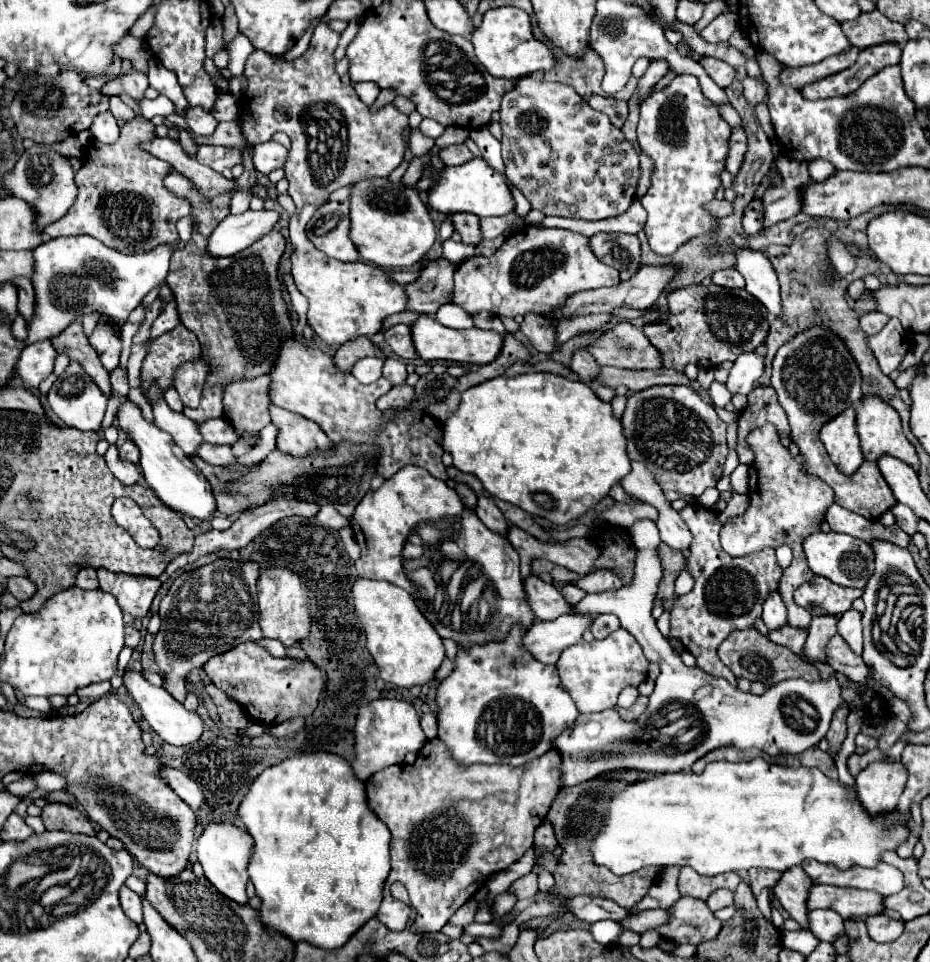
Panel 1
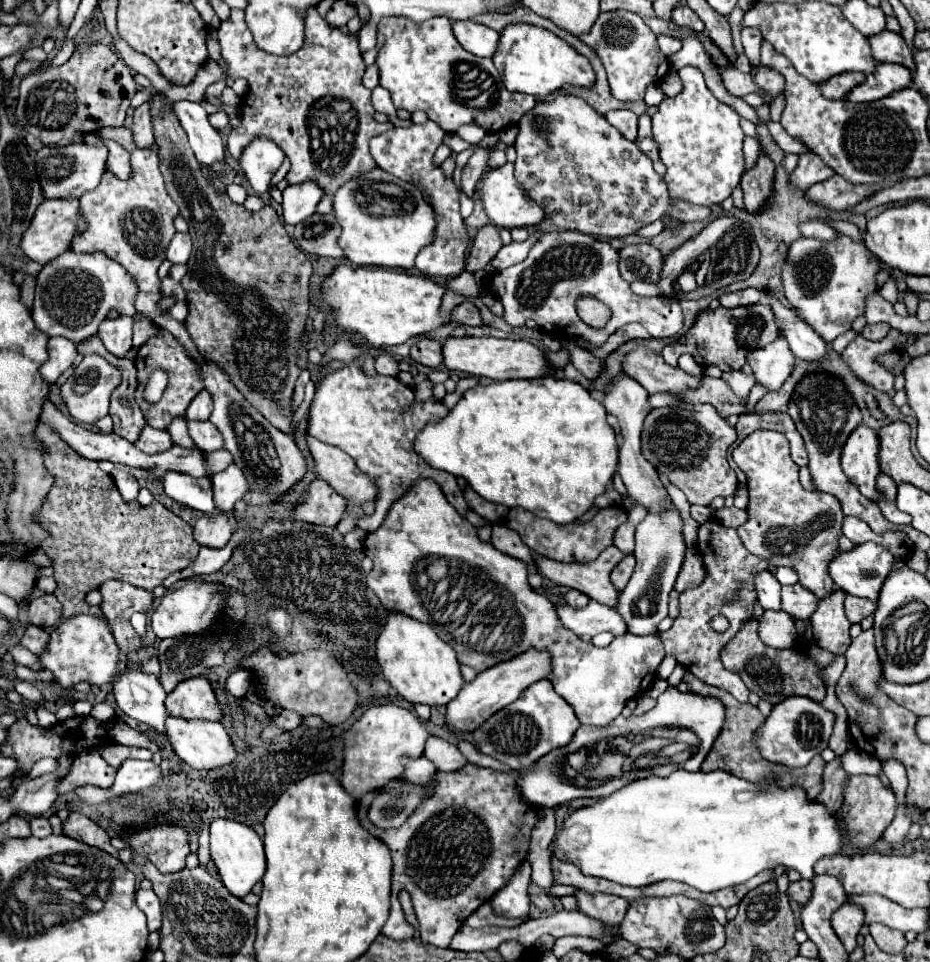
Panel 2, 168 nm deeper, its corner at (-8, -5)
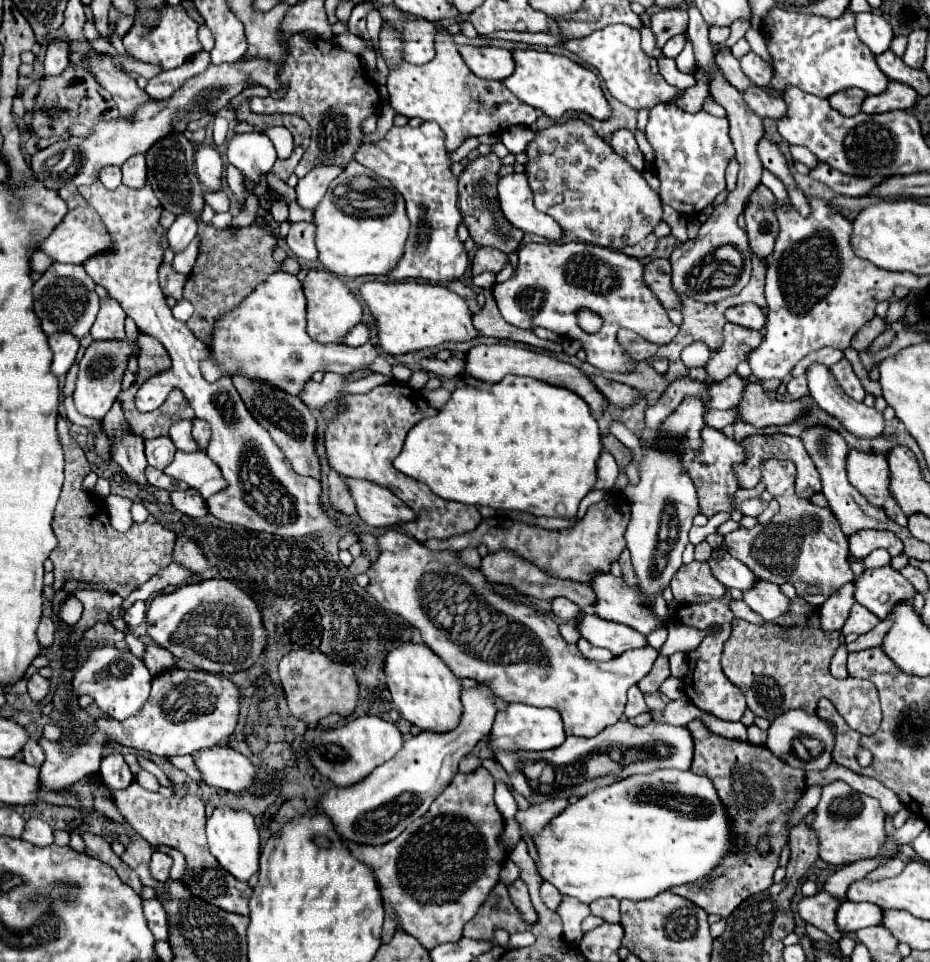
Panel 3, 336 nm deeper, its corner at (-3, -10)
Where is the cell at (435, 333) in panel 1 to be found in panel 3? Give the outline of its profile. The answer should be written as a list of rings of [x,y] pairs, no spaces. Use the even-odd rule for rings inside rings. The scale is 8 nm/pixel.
[[[480,344],[480,346],[474,346],[466,356],[466,372],[472,374],[474,378],[482,380],[482,382],[488,382],[488,384],[496,384],[508,374],[528,376],[528,378],[536,378],[536,380],[542,380],[546,384],[562,386],[562,388],[568,388],[568,390],[576,392],[590,406],[592,412],[604,412],[606,406],[608,406],[608,400],[600,394],[600,390],[594,386],[594,382],[580,368],[576,368],[568,362],[562,362],[558,358],[552,358],[548,354],[528,350],[528,348],[506,346],[506,344],[494,344],[494,346],[482,346]]]

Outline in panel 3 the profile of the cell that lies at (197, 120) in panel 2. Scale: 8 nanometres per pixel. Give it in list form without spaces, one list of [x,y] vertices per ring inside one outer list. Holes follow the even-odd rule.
[[[194,144],[196,148],[196,172],[200,182],[210,192],[222,190],[222,158],[220,154],[204,144]]]

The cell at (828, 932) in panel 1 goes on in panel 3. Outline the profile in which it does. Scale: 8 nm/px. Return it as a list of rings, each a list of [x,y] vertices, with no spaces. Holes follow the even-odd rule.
[[[842,902],[836,914],[840,932],[856,932],[860,928],[882,924],[884,910],[872,902]]]

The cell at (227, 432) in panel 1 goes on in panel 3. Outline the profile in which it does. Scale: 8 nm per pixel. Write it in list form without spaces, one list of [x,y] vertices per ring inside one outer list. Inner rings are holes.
[[[180,420],[180,422],[172,424],[170,438],[178,450],[182,450],[182,452],[194,452],[196,450],[196,442],[194,442],[190,432],[192,432],[192,420]]]

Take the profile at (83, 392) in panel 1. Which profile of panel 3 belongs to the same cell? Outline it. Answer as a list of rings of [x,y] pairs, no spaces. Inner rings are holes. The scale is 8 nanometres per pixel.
[[[122,338],[122,340],[94,340],[82,360],[80,360],[80,374],[76,380],[76,390],[74,390],[74,402],[76,402],[76,410],[88,418],[96,418],[102,420],[106,416],[106,412],[112,408],[118,392],[120,392],[120,384],[122,384],[122,376],[128,368],[128,358],[138,354],[138,338]]]

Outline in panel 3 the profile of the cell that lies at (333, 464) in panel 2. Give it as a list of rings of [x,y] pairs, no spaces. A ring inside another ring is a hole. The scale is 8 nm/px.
[[[346,478],[350,494],[356,502],[358,516],[372,528],[396,528],[406,522],[414,522],[418,516],[412,508],[400,502],[388,488]]]

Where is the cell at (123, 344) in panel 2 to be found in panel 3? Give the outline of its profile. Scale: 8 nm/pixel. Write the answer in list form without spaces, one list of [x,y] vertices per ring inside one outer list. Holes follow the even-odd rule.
[[[112,298],[100,300],[100,312],[96,322],[90,330],[94,340],[108,340],[108,338],[124,338],[124,320],[126,314],[122,306]]]

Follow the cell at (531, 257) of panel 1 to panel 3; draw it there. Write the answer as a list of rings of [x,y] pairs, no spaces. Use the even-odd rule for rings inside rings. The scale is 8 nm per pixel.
[[[582,242],[572,244],[526,244],[520,250],[518,274],[492,288],[502,318],[516,328],[548,328],[564,338],[580,340],[588,354],[588,364],[604,372],[632,372],[636,362],[618,344],[618,330],[628,328],[642,338],[668,344],[676,334],[674,326],[652,290],[644,284],[644,264],[618,250],[604,250]],[[580,310],[598,314],[604,324],[598,332],[586,334],[576,320]]]

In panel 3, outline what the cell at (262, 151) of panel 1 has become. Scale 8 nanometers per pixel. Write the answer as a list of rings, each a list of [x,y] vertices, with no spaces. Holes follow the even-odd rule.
[[[234,134],[228,142],[226,158],[230,164],[244,172],[244,188],[248,194],[252,194],[258,176],[268,174],[274,166],[276,150],[266,134]]]

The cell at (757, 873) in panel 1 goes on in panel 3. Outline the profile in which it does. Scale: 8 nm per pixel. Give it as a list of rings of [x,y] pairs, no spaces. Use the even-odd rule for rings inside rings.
[[[818,892],[816,896],[802,898],[798,904],[800,918],[808,924],[814,924],[820,928],[824,934],[828,934],[832,940],[840,940],[844,934],[836,928],[836,910],[840,908],[842,900],[828,894],[828,892]]]

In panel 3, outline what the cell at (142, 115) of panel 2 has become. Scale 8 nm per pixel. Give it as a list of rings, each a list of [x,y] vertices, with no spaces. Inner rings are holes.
[[[136,154],[122,166],[122,184],[128,188],[144,188],[146,184],[146,162],[144,156]]]

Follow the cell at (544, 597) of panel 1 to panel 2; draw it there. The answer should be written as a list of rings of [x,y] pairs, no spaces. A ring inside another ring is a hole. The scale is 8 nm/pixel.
[[[589,601],[589,605],[583,609],[573,609],[569,605],[557,605],[555,609],[563,627],[579,637],[581,635],[593,637],[603,631],[611,631],[613,635],[627,631],[623,617],[615,609],[605,607],[597,601]]]

